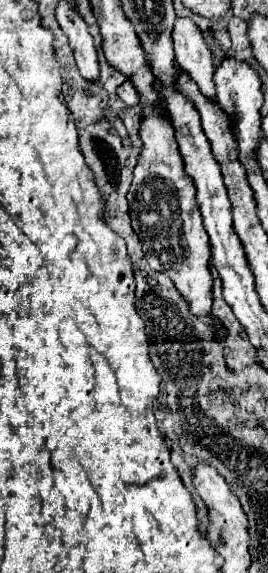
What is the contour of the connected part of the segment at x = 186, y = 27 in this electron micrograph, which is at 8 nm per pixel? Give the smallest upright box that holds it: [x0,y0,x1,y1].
[174,16,216,98]

